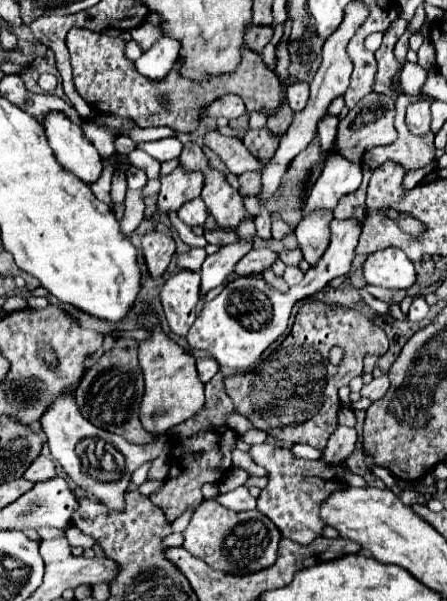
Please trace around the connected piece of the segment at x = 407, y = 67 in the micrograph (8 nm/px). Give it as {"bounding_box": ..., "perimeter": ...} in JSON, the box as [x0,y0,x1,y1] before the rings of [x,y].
{"bounding_box":[404,62,427,95],"perimeter":[[[406,62],[404,65],[404,92],[417,95],[427,81],[427,71],[417,63]]]}

